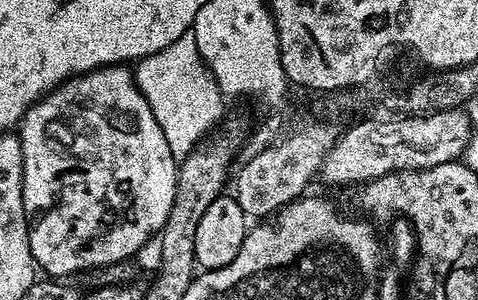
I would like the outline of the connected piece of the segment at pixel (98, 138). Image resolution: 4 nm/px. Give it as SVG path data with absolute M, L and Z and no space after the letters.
M128 67L95 68L66 80L25 111L19 137L31 254L46 277L73 278L69 276L136 257L136 252L167 222L171 202L175 202L179 162L171 154L171 146L167 146L167 138L163 138L163 130Z

